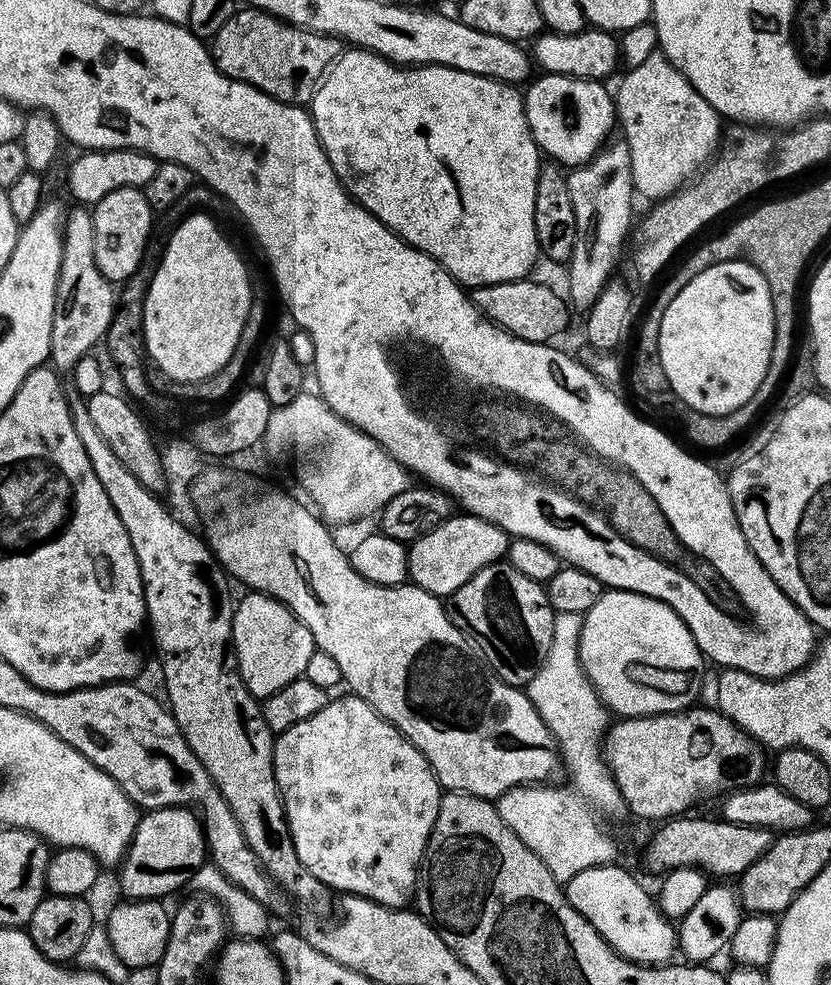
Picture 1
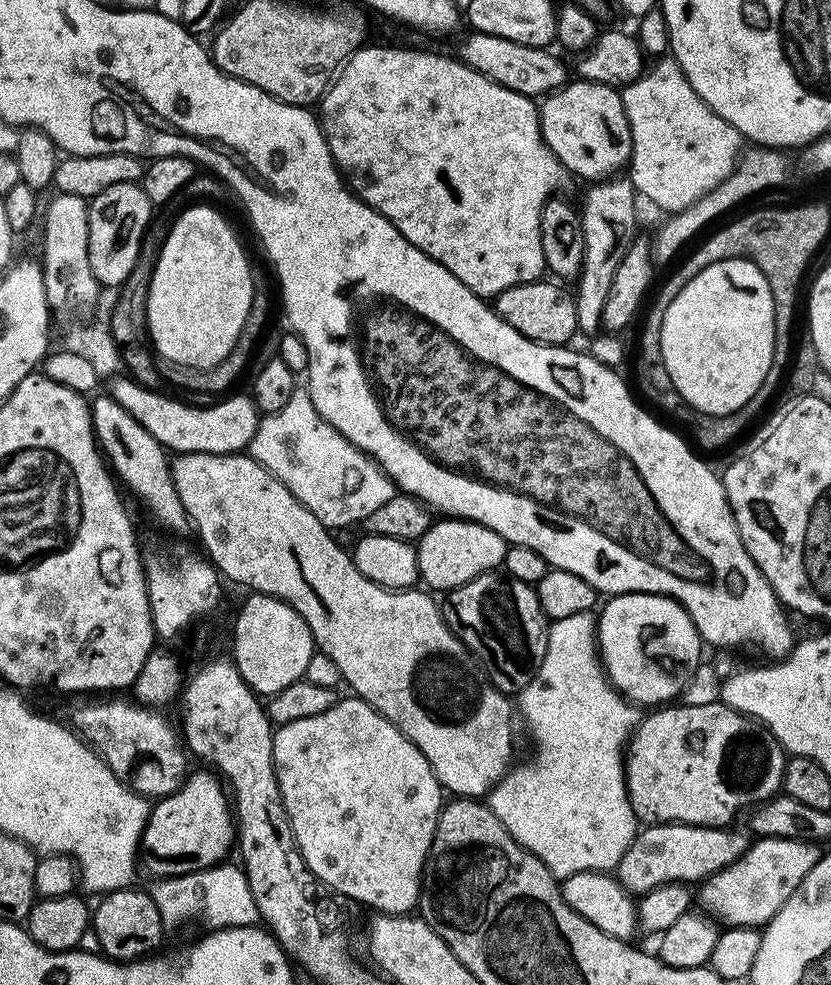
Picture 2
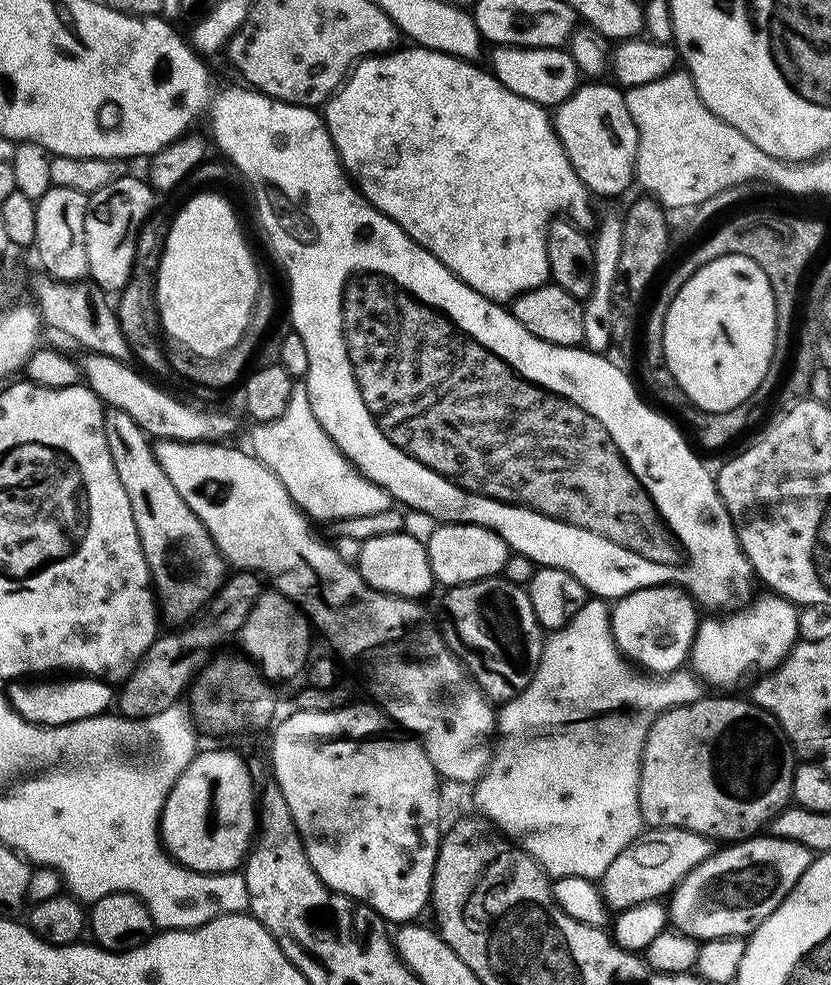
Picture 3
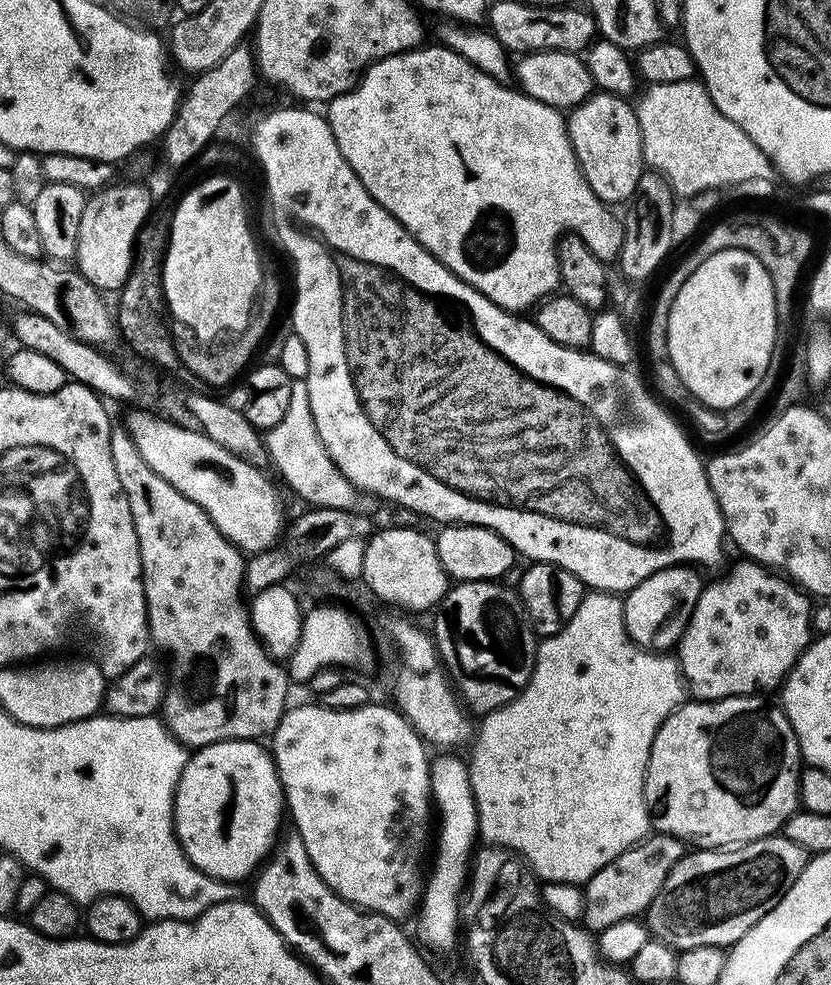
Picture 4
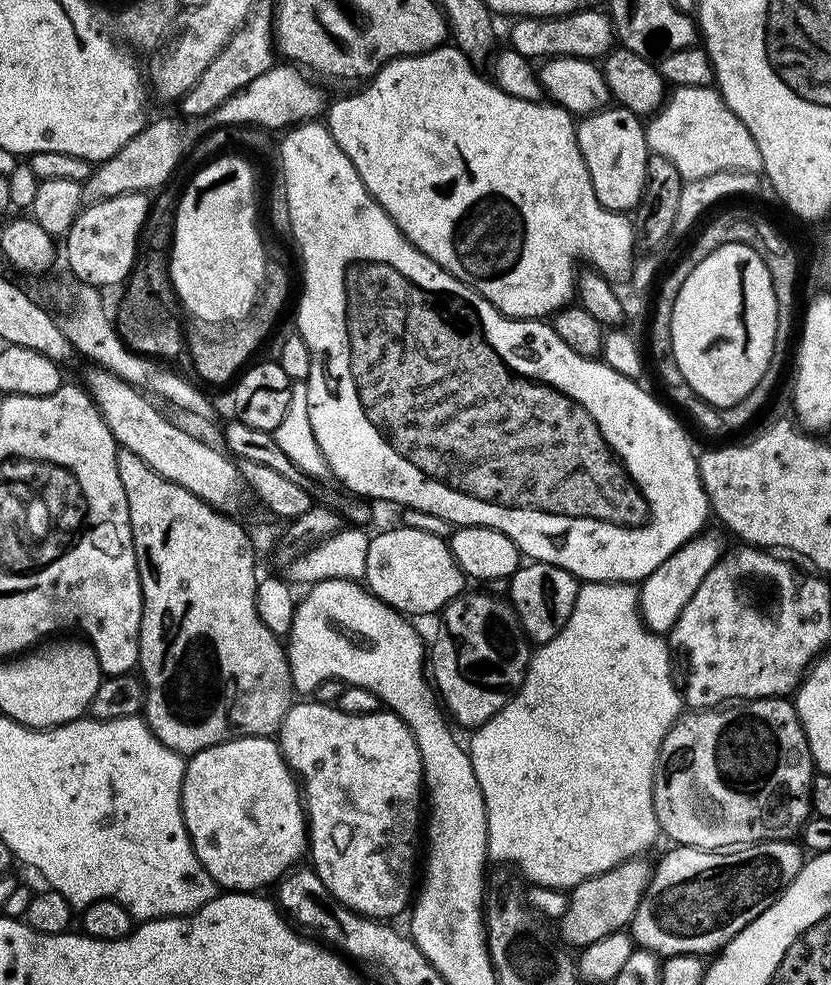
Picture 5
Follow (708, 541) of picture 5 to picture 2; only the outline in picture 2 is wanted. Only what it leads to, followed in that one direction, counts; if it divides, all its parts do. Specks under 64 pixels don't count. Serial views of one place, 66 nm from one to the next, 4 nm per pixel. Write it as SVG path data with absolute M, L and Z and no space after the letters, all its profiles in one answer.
M622 592L609 600L612 601L604 609L599 609L596 622L598 659L604 675L624 699L637 706L664 706L675 701L702 663L702 641L690 614L686 614L678 601L670 596L659 596L657 592Z

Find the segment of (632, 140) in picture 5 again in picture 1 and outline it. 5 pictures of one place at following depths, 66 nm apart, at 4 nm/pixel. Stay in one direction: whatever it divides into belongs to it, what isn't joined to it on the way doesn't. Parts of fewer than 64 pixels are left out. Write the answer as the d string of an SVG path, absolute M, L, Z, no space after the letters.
M540 74L536 78L527 85L528 89L523 89L522 95L526 122L541 153L549 161L568 170L594 159L609 143L612 128L614 132L618 124L613 93L609 89L607 92L599 80L572 79L551 74Z

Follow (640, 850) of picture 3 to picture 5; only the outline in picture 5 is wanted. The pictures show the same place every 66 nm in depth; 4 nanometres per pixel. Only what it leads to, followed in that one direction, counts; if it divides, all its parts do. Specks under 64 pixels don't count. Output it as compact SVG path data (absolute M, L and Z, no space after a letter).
M633 858L571 889L567 893L566 912L560 916L558 921L558 927L560 927L561 934L564 935L565 942L573 944L576 950L582 950L586 946L598 942L598 938L606 938L610 934L627 929L634 918L634 910L638 910L638 902L642 902L642 894L650 882L652 870L653 865L647 864L644 858Z

